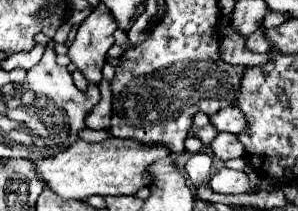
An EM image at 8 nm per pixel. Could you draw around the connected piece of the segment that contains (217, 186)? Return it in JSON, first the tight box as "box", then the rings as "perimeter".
{"box":[210,169,250,193],"perimeter":[[[220,169],[212,179],[210,187],[216,193],[248,193],[250,181],[244,171],[232,171],[232,169]]]}

